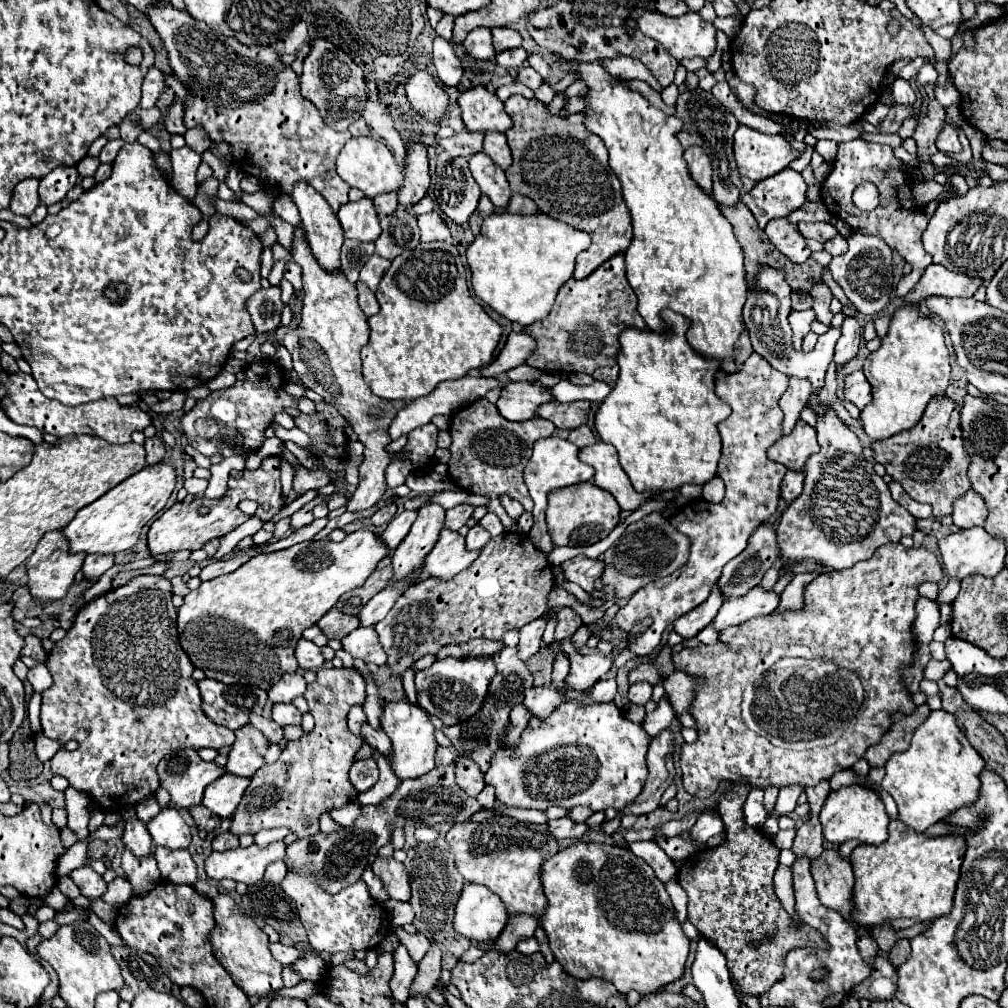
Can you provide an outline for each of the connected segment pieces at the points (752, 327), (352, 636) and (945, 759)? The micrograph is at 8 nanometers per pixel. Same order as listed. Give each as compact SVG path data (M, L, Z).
M761 265L751 291L747 293L747 303L743 307L743 319L753 343L753 349L757 349L769 363L771 367L775 367L777 371L795 377L807 377L813 385L813 389L821 387L825 381L825 371L833 359L833 349L837 339L841 337L841 327L829 327L829 331L819 336L818 342L813 351L809 353L797 353L791 349L791 327L787 323L787 315L791 313L791 287L785 281L785 275L781 271L777 271L775 267L769 265Z
M359 627L351 631L347 637L343 637L341 643L343 643L343 649L349 651L353 657L363 659L365 663L385 665L385 653L379 645L375 627Z
M939 709L939 711L931 711L929 717L925 719L925 723L921 723L915 729L915 733L911 737L911 745L909 745L907 751L893 753L889 757L889 761L885 763L887 773L885 773L883 781L881 781L881 785L883 785L885 791L891 793L891 797L897 803L899 821L903 821L907 827L915 829L917 833L923 833L927 827L931 827L931 825L939 823L941 819L945 819L945 815L949 815L949 811L955 811L957 807L961 807L961 803L969 803L969 799L973 799L973 795L977 795L979 773L983 769L985 769L985 761L969 745L969 739L957 727L953 715Z

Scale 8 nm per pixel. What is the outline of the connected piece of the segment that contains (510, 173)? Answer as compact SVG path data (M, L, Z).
M511 95L505 101L505 111L513 119L513 127L505 131L511 153L513 153L513 163L505 171L509 187L511 187L511 191L533 199L541 213L545 213L553 219L559 219L559 221L565 221L575 229L591 233L593 243L589 245L589 249L579 253L575 275L573 275L575 279L583 279L583 277L591 275L611 255L625 251L631 243L631 213L629 213L623 193L621 193L621 181L609 167L609 159L607 159L609 155L607 155L605 143L585 127L583 113L573 113L567 117L551 115L551 111L545 103L541 103L537 99L525 99L523 95Z

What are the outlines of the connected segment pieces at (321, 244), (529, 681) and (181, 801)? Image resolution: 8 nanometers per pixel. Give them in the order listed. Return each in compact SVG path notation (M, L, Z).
M297 181L293 185L291 197L301 213L303 229L309 241L309 247L325 269L339 269L339 249L343 245L343 229L339 225L339 219L335 211L329 207L329 203L323 199L321 193L317 193L307 181Z
M503 647L499 653L493 655L493 661L497 665L497 675L493 677L491 685L489 685L489 693L483 701L483 707L467 721L455 723L455 725L445 725L443 733L451 739L453 747L457 749L459 755L469 755L485 773L489 769L489 763L493 759L493 755L501 749L501 735L505 731L505 725L509 723L509 713L515 705L523 703L523 695L527 687L533 687L533 675L529 673L529 669L525 667L525 663L517 657L517 647Z
M181 749L165 755L157 773L161 787L169 791L171 801L181 809L189 809L193 805L201 805L205 787L219 779L225 771L215 763L205 763L197 751Z

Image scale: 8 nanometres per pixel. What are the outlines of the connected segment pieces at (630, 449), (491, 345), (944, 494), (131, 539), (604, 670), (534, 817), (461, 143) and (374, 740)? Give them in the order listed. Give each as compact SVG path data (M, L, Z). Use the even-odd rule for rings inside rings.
M663 311L661 317L671 325L669 333L625 331L625 335L621 335L621 351L617 355L621 375L595 415L595 429L599 437L605 443L615 445L621 467L639 493L677 491L685 483L703 485L713 479L721 457L721 437L717 423L721 423L731 413L713 391L717 363L695 353L685 339L689 321L673 311Z
M443 241L419 243L413 251L401 253L391 261L391 267L381 279L375 295L381 311L367 321L371 335L367 345L361 349L361 357L365 383L377 397L401 399L409 403L429 395L441 381L461 379L469 373L469 369L487 367L493 361L493 353L503 329L469 295L465 267L455 245Z
M945 395L929 401L921 421L913 429L901 431L891 439L875 441L871 449L875 451L875 461L885 465L893 481L899 481L915 501L929 503L933 507L935 519L951 515L953 501L971 489L967 479L969 457L965 455L963 447L959 411L955 401Z
M159 463L141 469L139 473L113 487L91 505L77 511L75 519L63 529L63 535L69 541L69 553L117 555L121 551L129 551L137 545L143 525L165 507L173 489L175 469L171 465Z
M570 641L570 648L561 648L566 654L569 654L571 673L567 677L567 685L581 691L591 687L595 681L605 679L609 673L613 661L609 655L599 655L599 657L589 657L577 653Z
M495 802L496 811L507 811L509 817L521 819L521 821L531 821L531 823L547 823L547 817L543 811L536 809L517 809L517 807L506 807Z
M465 131L447 139L437 139L437 145L443 147L451 157L469 159L483 149L483 135L479 131Z
M363 725L363 735L373 749L377 749L385 757L391 757L391 741L383 731L377 731L371 725Z

